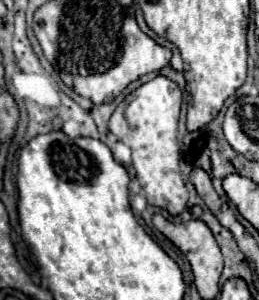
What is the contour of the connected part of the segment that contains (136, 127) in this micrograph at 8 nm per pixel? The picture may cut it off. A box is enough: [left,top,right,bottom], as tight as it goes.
[108,75,188,215]

